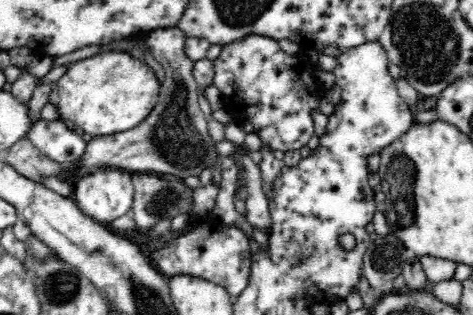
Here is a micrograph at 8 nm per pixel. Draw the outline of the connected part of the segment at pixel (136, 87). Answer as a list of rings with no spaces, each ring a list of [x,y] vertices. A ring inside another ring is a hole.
[[[121,51],[117,55],[115,53],[117,52],[105,52],[72,63],[67,72],[54,85],[60,98],[58,111],[62,113],[64,121],[80,133],[88,133],[97,137],[133,129],[153,111],[153,107],[158,103],[161,85],[150,65],[133,59],[127,51]]]

